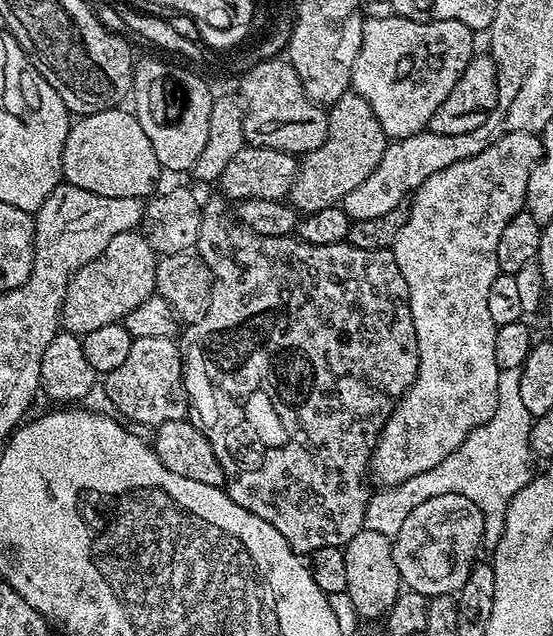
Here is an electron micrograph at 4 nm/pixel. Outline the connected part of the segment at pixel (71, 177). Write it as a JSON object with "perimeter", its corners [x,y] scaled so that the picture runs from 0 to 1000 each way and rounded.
{"perimeter":[[[215,167],[183,175],[181,179],[143,184],[128,197],[123,217],[118,219],[116,242],[110,245],[112,275],[121,288],[181,305],[183,310],[246,310],[257,314],[280,303],[278,292],[293,275],[291,258],[250,184],[241,175],[224,171]]]}

